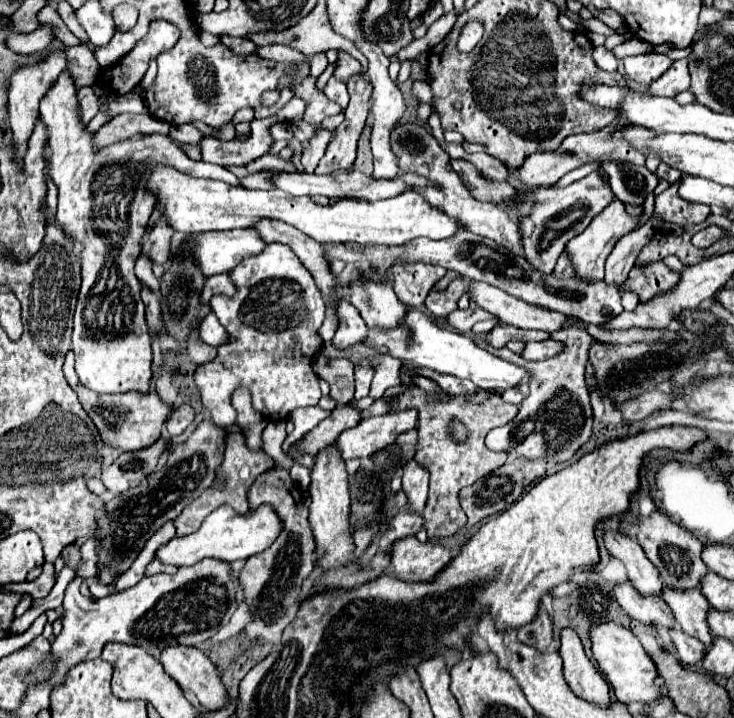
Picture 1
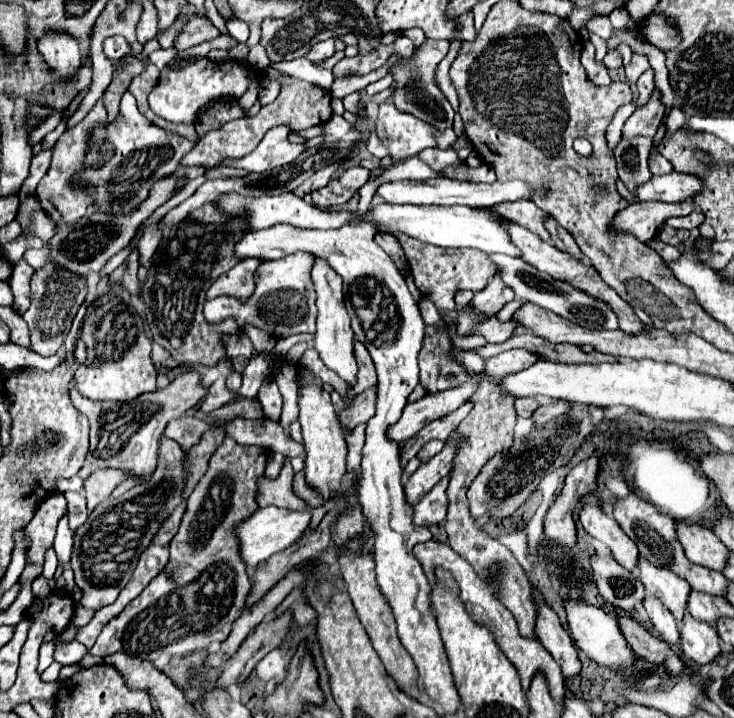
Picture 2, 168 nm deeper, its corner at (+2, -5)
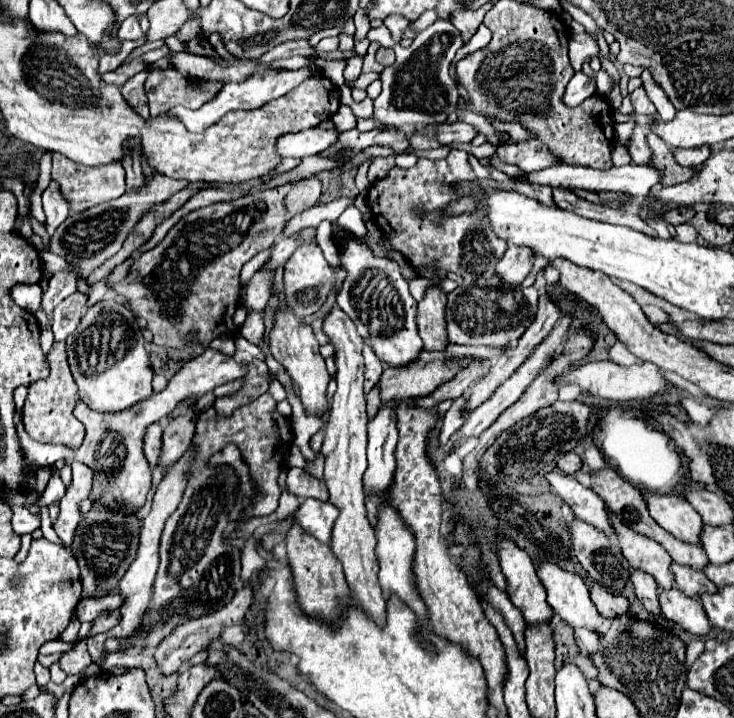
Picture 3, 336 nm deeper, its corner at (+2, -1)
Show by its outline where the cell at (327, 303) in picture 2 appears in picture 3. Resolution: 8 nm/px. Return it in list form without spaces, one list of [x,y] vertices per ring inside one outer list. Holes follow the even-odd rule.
[[[339,309],[327,315],[323,331],[335,345],[335,363],[337,363],[337,391],[331,401],[331,413],[325,425],[325,441],[321,453],[325,455],[325,485],[329,489],[329,501],[341,509],[339,519],[333,527],[331,549],[337,559],[343,563],[347,585],[363,607],[363,611],[375,621],[385,623],[385,599],[381,595],[381,585],[377,579],[379,563],[375,557],[375,531],[369,527],[363,503],[363,473],[367,469],[367,413],[365,413],[365,395],[363,395],[363,337],[357,333],[351,319]]]

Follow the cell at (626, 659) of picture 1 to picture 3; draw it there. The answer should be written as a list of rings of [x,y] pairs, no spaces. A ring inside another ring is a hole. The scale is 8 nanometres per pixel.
[[[539,563],[537,575],[547,591],[547,603],[555,615],[559,615],[571,627],[587,627],[597,631],[603,617],[589,599],[589,589],[585,581],[561,569],[555,563]]]

